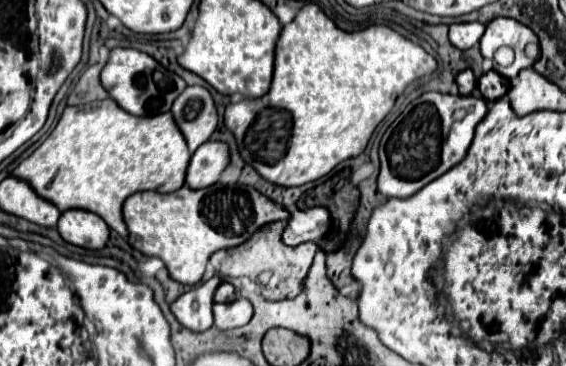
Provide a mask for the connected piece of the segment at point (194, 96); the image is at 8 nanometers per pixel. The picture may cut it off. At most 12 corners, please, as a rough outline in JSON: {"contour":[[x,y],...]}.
{"contour":[[185,87],[171,115],[191,153],[217,129],[205,87]]}

